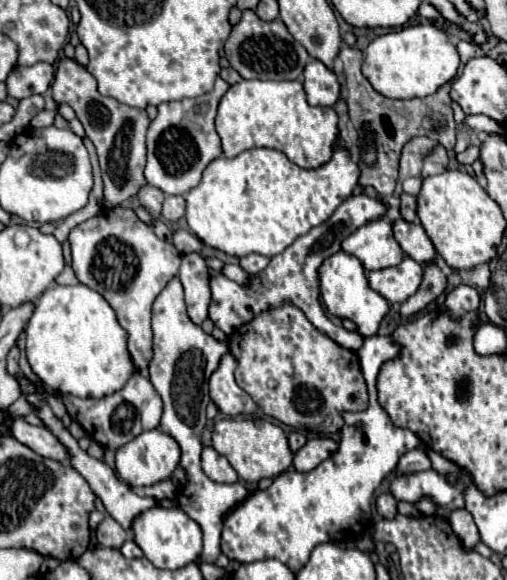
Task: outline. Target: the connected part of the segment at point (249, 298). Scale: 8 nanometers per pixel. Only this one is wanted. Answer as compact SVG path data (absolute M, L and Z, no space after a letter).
M351 196L349 200L345 200L333 214L329 220L325 220L321 226L313 228L309 234L301 236L299 240L295 240L289 248L285 248L281 254L273 256L269 260L269 266L259 274L253 276L249 284L241 286L229 278L225 278L223 274L217 274L211 278L211 306L209 306L209 318L213 320L215 326L219 326L227 336L239 328L241 324L247 324L251 318L255 318L259 312L271 308L271 306L279 306L285 300L291 300L297 308L301 308L305 312L305 316L309 318L309 322L323 334L327 334L331 340L335 340L337 344L341 344L343 348L349 350L359 350L363 346L363 336L359 332L349 332L341 326L335 326L323 312L321 302L319 302L319 266L323 264L323 260L327 260L333 252L341 250L341 242L355 232L357 228L361 228L363 224L367 224L369 220L381 218L385 216L387 204L369 198L369 196Z

